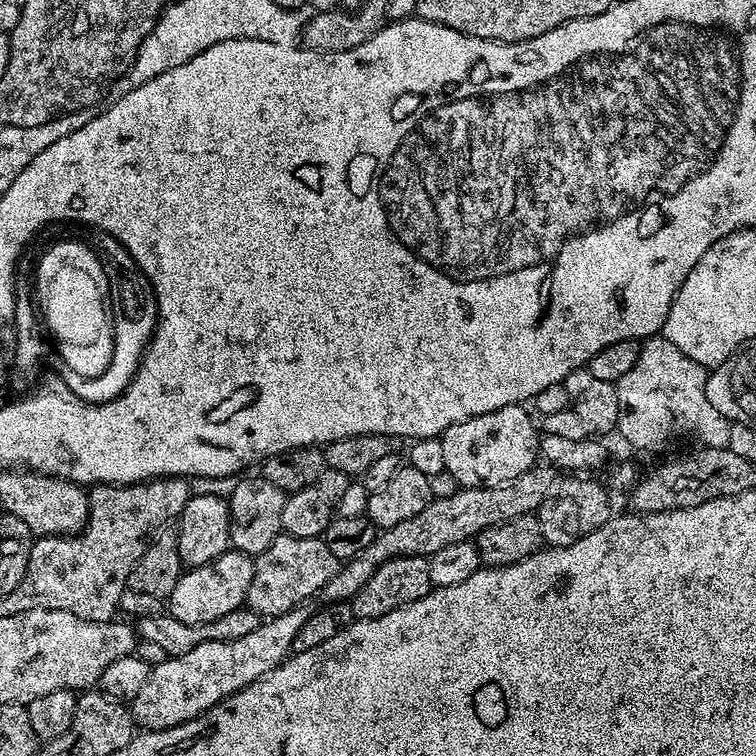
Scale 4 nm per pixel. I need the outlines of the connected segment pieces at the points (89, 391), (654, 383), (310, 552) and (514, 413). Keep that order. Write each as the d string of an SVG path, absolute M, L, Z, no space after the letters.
M131 263L128 264L122 265L120 272L114 272L114 270L108 272L109 298L112 301L112 312L115 316L114 350L110 366L94 378L83 377L65 366L59 369L59 383L70 389L78 399L85 400L93 406L103 406L128 389L128 383L136 375L136 367L140 365L140 358L148 349L152 334L156 330L158 315L156 289L139 268Z
M657 334L640 345L638 362L617 380L618 436L636 448L660 448L671 436L693 432L701 445L727 448L733 425L706 398L709 369L688 358L673 342Z
M281 534L261 556L255 557L247 607L261 618L281 616L292 608L299 608L308 602L304 600L315 597L326 586L326 582L334 578L341 563L341 560L334 558L334 554L330 554L322 538L294 538Z
M519 404L502 406L447 428L439 437L446 458L444 470L466 488L498 488L502 482L510 482L510 478L518 478L518 474L533 467L538 460L540 436L537 421L535 424L528 417L526 409Z

